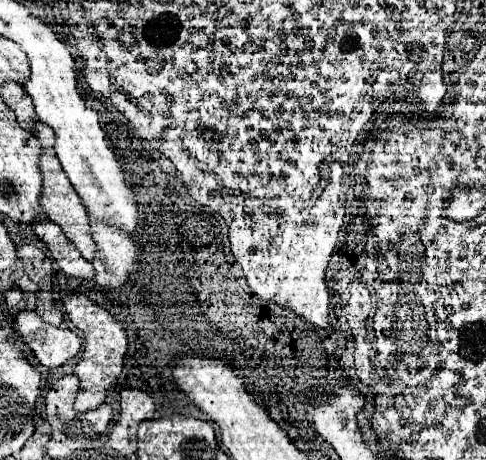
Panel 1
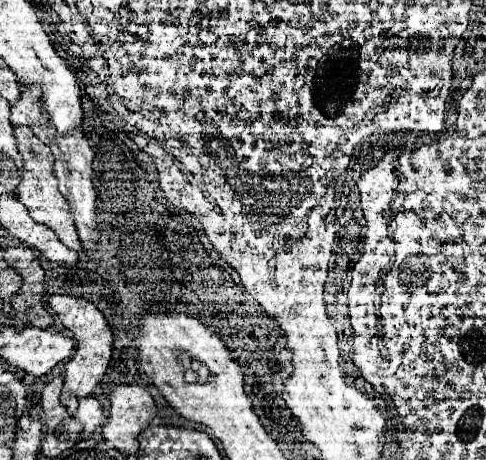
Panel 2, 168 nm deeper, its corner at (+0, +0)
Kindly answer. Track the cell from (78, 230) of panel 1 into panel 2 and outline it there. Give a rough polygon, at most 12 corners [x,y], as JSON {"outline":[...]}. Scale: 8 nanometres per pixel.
{"outline":[[14,127],[24,161],[16,197],[36,223],[80,251],[54,157],[28,127]]}

